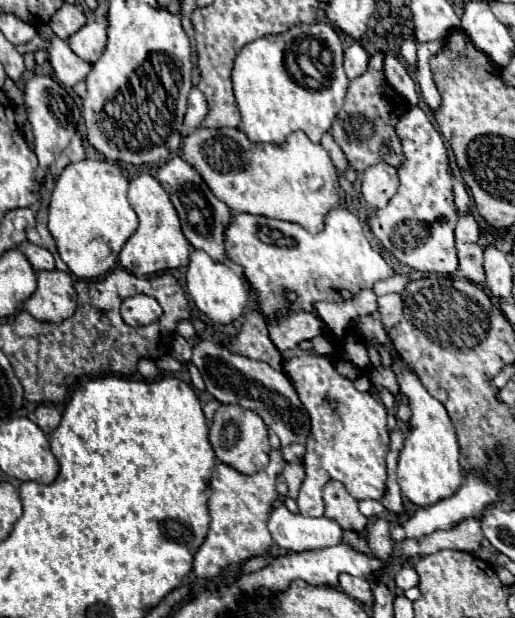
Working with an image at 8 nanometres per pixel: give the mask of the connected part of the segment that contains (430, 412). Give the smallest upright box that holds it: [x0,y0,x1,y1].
[391,361,463,505]

